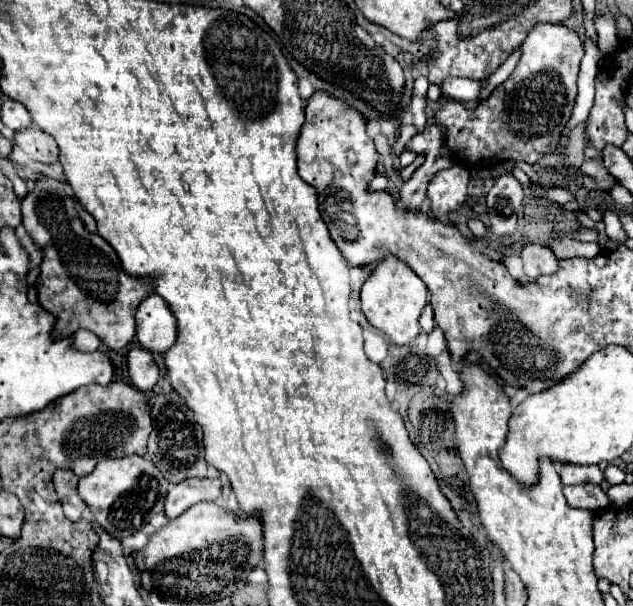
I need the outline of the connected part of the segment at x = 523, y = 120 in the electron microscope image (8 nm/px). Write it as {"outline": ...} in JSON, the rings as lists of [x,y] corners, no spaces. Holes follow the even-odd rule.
{"outline":[[[537,23],[521,45],[519,65],[487,101],[480,103],[475,111],[465,109],[457,101],[447,101],[441,111],[435,113],[437,121],[447,127],[447,147],[451,153],[457,159],[467,159],[463,163],[483,167],[507,159],[533,165],[547,153],[555,151],[575,103],[581,57],[583,43],[573,29],[561,23]],[[511,97],[513,123],[507,113]]]}

